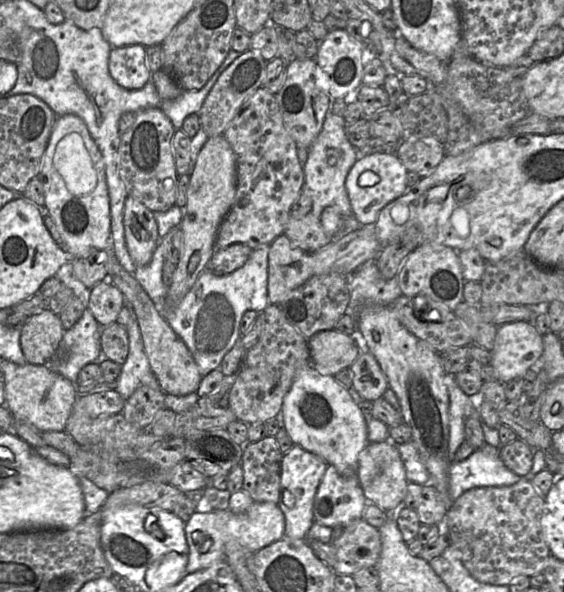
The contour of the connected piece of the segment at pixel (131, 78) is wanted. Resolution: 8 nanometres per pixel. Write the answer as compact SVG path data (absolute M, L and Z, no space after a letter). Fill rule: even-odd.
M141 44L113 47L108 68L115 82L129 90L142 88L153 73L147 65L146 47Z

